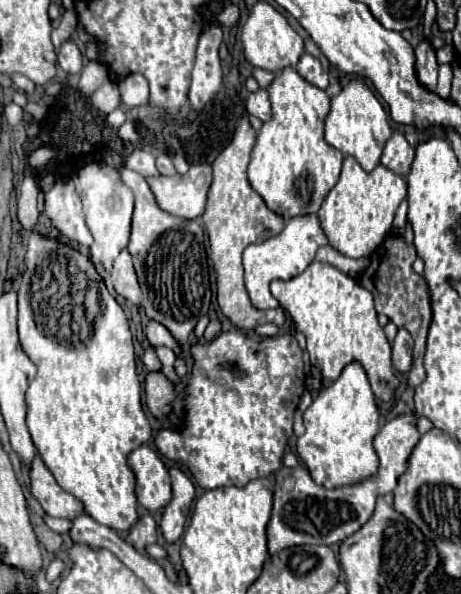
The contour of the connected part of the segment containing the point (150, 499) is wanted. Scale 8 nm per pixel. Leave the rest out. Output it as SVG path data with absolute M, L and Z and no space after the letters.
M147 444L133 450L127 458L137 478L137 502L149 512L157 512L171 502L171 480L165 464Z

